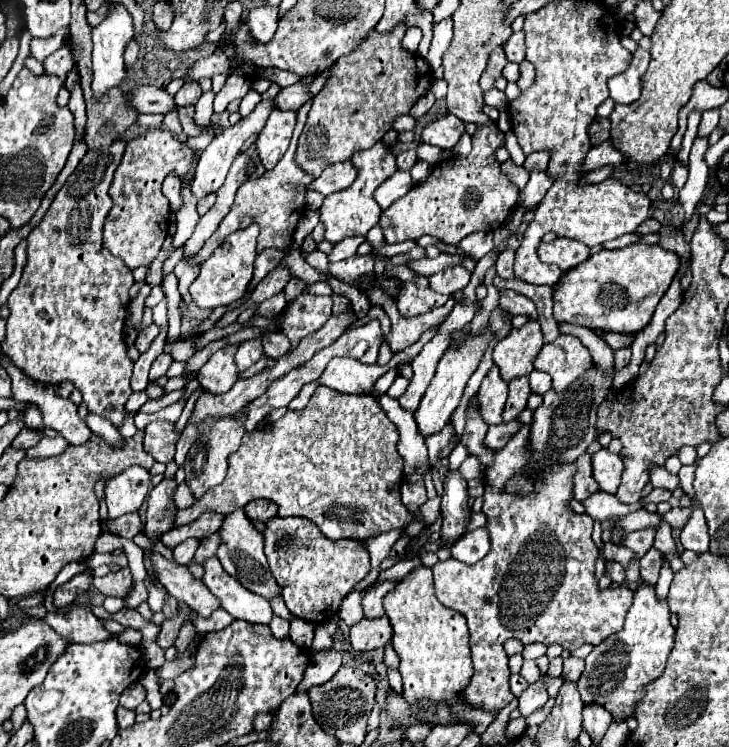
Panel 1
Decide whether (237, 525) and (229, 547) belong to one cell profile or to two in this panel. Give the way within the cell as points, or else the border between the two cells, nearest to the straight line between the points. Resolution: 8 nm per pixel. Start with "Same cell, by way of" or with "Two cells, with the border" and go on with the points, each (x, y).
Same cell, by way of (235, 536)

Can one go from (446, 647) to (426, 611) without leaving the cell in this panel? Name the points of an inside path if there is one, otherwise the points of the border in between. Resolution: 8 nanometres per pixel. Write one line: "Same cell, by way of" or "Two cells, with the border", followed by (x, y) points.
Same cell, by way of (432, 624)

